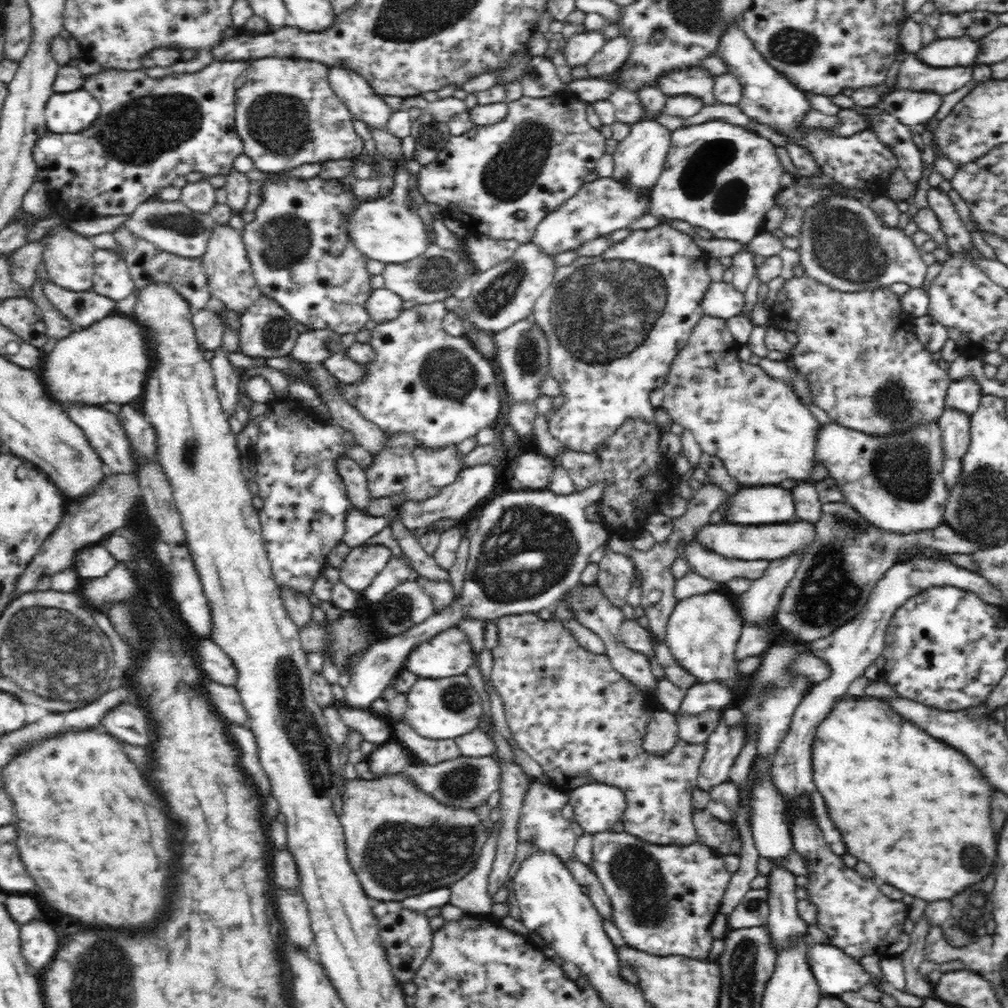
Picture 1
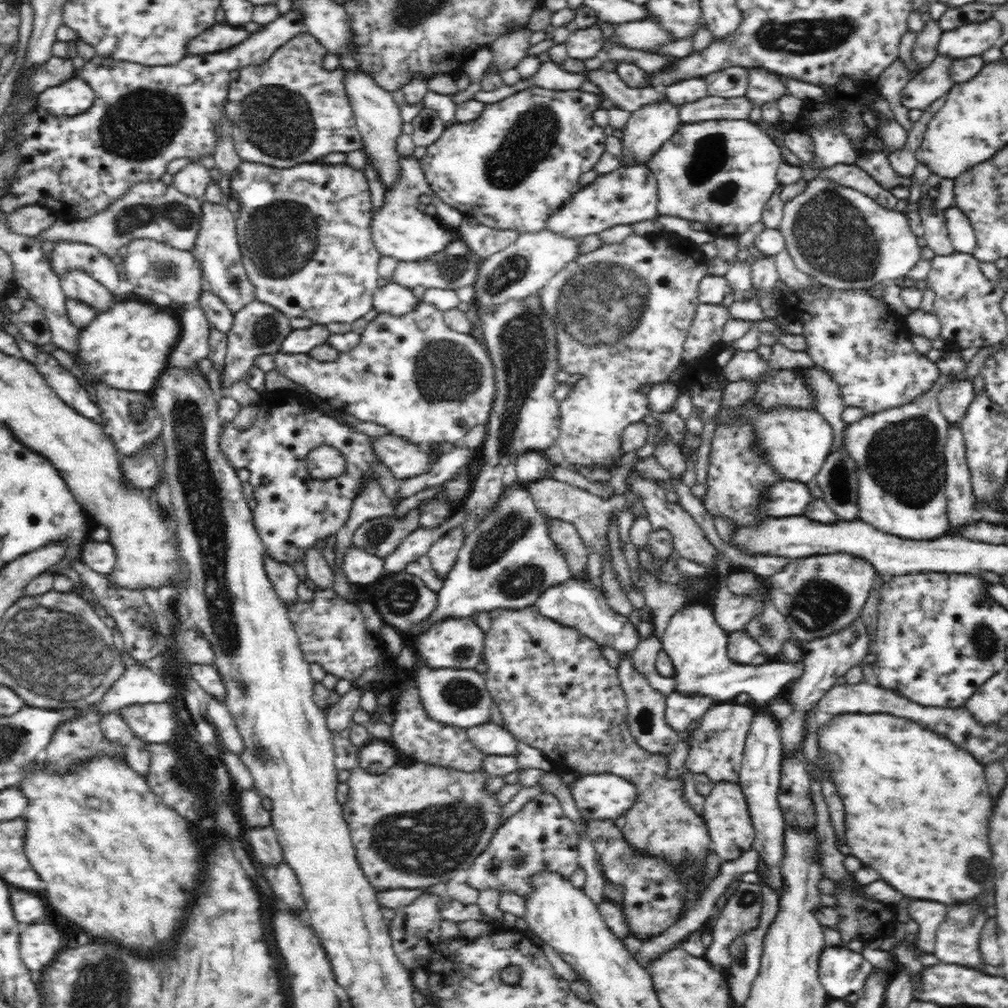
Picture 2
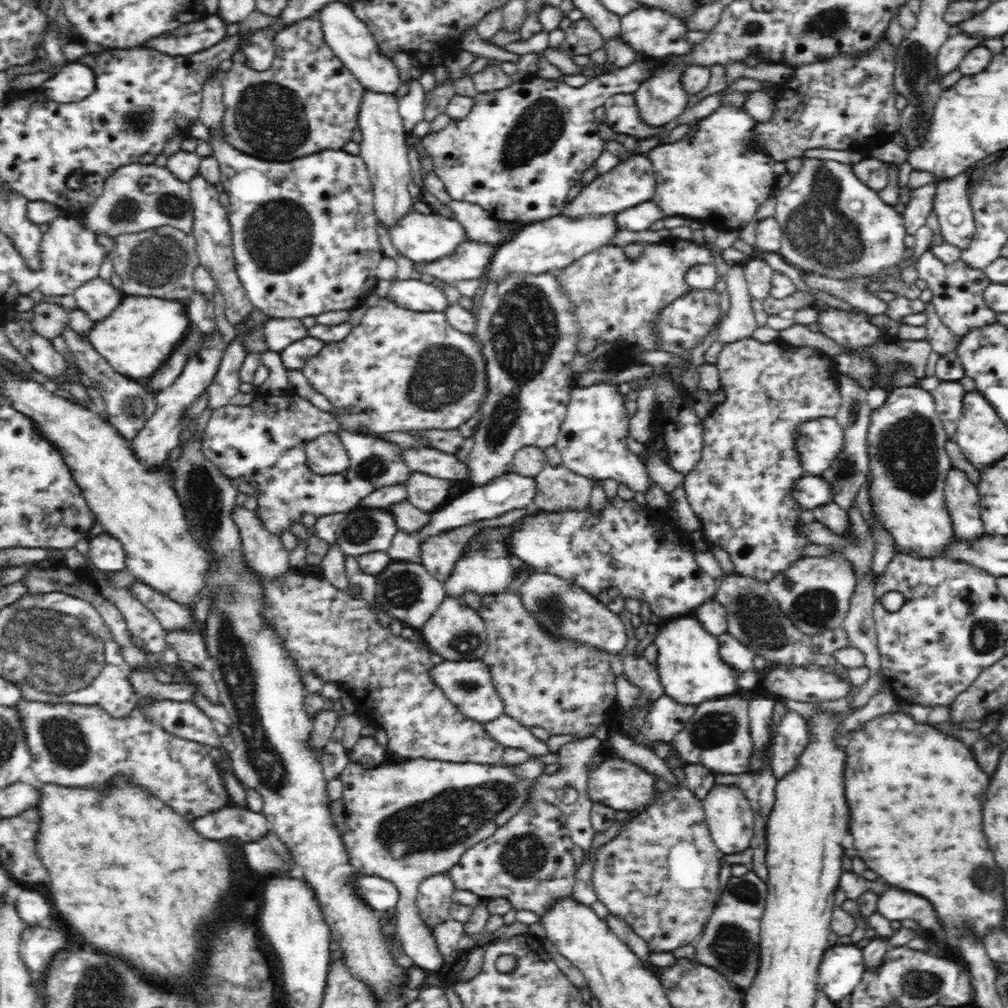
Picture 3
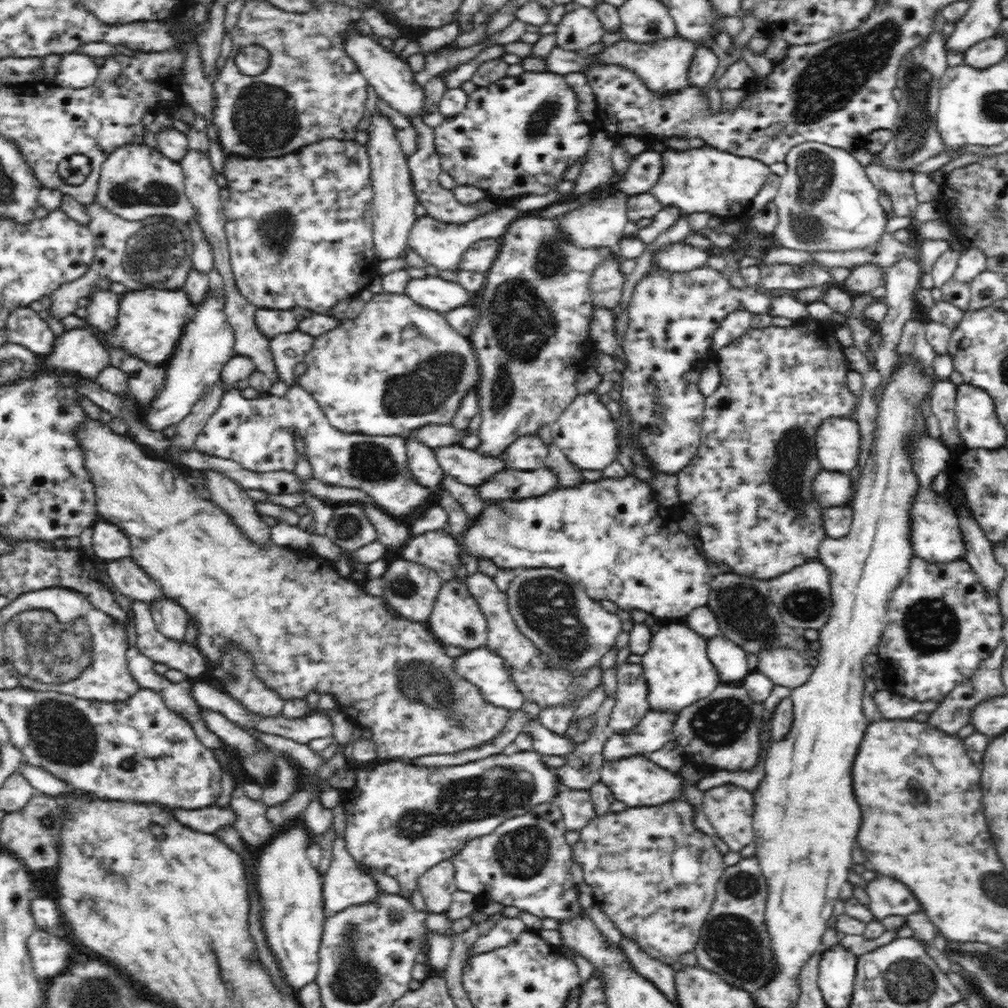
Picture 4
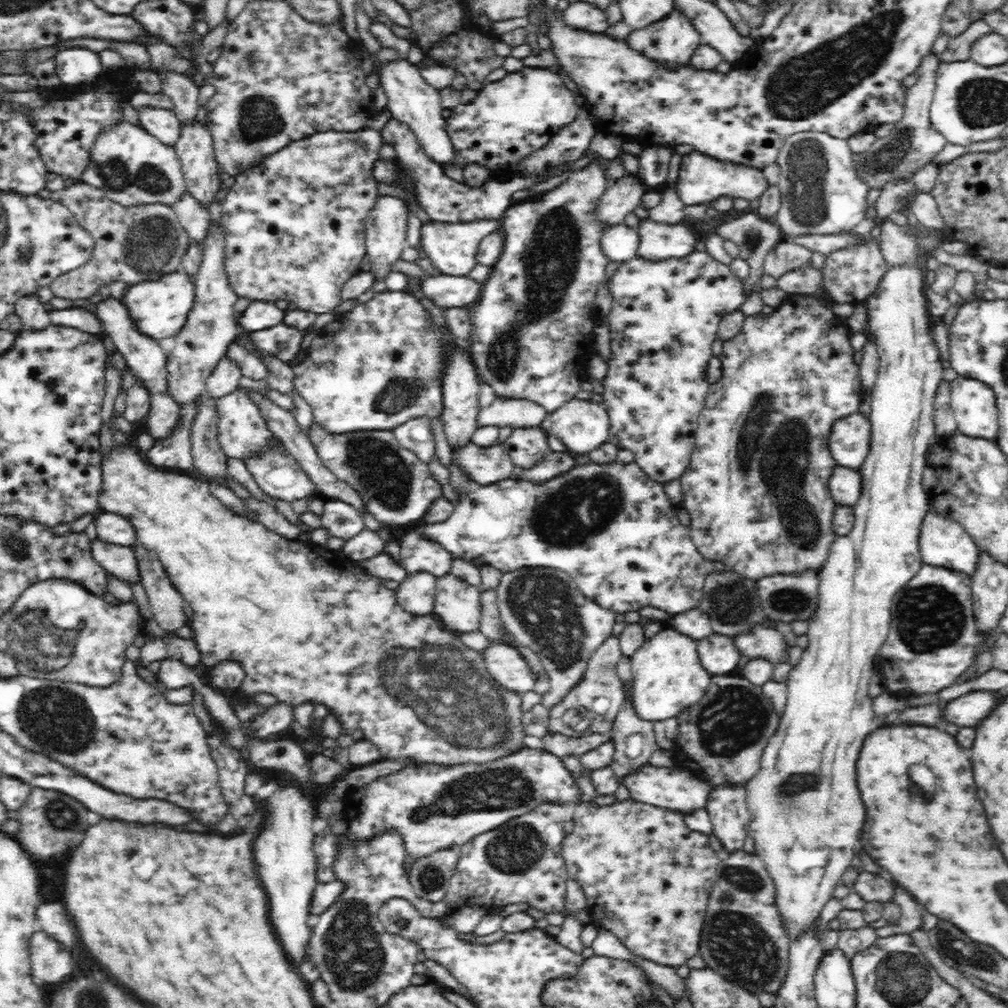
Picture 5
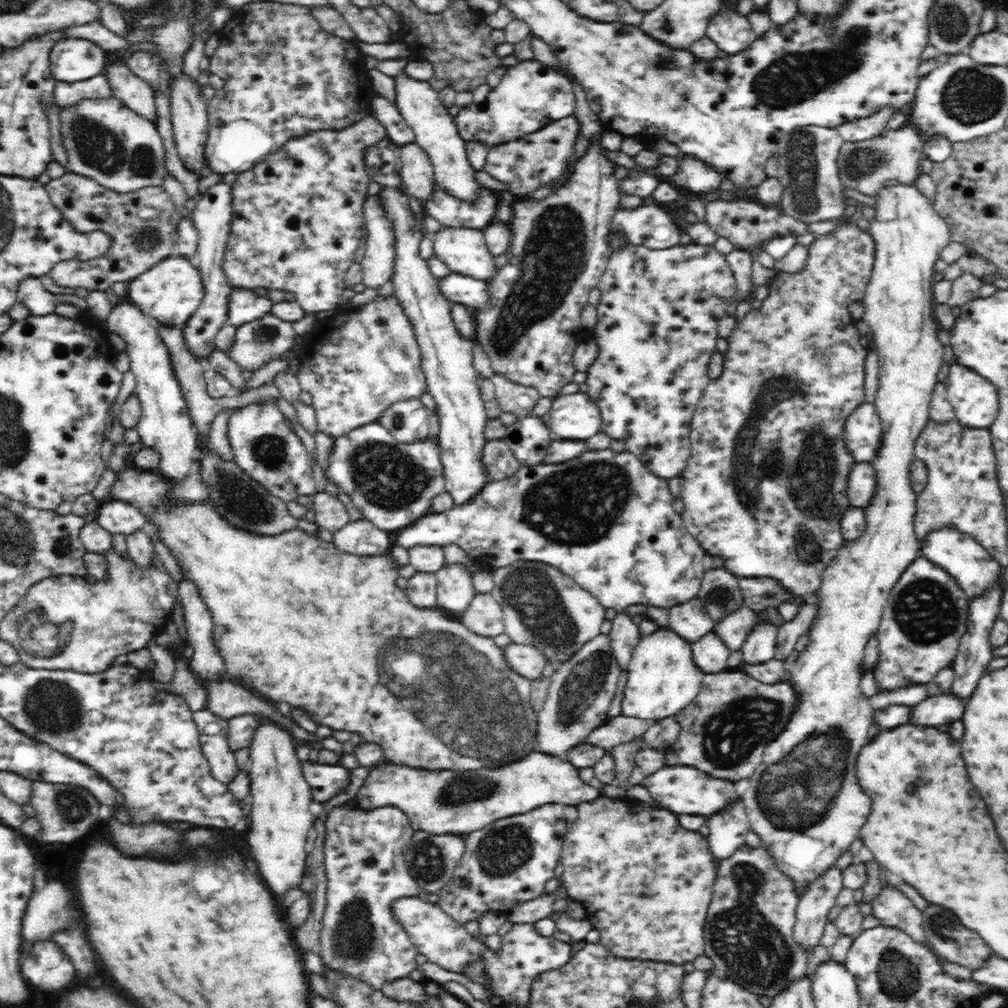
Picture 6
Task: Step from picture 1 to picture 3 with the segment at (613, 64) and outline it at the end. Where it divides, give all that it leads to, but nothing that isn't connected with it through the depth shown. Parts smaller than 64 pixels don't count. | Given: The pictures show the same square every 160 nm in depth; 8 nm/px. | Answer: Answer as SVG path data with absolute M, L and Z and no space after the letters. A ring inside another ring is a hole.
M640 4L636 10L620 17L621 37L641 57L663 59L664 57L684 57L696 51L697 45L686 38L688 29L669 13L661 9Z

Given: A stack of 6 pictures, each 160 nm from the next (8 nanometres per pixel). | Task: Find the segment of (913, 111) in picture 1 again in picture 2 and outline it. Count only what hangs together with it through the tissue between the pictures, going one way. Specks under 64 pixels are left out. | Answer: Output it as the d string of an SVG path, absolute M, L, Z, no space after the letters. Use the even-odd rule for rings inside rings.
M937 58L926 68L914 74L902 89L900 103L908 112L927 109L934 101L946 96L953 87L950 68L953 60Z

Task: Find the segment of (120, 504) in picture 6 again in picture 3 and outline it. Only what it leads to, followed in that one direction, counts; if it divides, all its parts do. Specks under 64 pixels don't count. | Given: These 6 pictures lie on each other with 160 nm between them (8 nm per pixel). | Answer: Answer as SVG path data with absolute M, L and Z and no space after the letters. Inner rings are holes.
M108 533L91 536L89 542L89 559L98 571L123 571L126 567L126 551L122 543Z

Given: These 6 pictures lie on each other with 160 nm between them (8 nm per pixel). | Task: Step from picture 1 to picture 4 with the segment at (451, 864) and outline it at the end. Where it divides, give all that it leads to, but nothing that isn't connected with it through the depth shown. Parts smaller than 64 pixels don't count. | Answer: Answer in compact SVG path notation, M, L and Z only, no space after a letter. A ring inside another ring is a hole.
M519 750L510 755L492 754L457 766L428 767L403 760L388 760L355 771L355 785L344 794L346 848L359 864L378 868L398 880L399 894L410 898L410 892L417 889L417 880L423 872L441 860L452 860L469 840L490 834L502 822L528 814L535 806L564 796L561 777L546 766L544 757L534 750Z

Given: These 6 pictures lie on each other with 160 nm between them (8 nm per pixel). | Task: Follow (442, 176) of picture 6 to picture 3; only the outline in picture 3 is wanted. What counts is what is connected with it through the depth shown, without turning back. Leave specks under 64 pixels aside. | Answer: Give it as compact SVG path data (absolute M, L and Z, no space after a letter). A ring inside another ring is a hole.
M334 2L320 10L319 16L323 23L326 43L367 90L386 95L394 95L398 92L398 88L404 83L400 69L390 56L381 52L379 43L370 32L369 26L360 17L355 16L352 8L340 2Z

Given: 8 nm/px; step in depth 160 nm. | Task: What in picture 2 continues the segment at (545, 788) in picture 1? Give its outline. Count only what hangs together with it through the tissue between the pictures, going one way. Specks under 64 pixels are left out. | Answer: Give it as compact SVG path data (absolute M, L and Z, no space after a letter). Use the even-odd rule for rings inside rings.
M538 792L533 800L524 805L497 828L484 852L474 859L468 870L468 884L471 887L514 890L520 896L532 894L532 877L540 871L557 872L564 879L579 868L577 861L580 840L573 820L564 816L559 800L550 792Z

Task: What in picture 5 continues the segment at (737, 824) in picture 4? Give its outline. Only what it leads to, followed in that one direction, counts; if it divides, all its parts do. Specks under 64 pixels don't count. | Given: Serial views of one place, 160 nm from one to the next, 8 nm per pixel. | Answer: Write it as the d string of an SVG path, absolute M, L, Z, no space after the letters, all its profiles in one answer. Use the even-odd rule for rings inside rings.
M730 785L716 786L714 788L716 788L716 790L712 791L706 804L706 809L709 812L711 820L712 833L722 842L724 850L728 850L729 853L740 851L749 836L747 826L751 819L751 814L745 801L745 787L742 785Z

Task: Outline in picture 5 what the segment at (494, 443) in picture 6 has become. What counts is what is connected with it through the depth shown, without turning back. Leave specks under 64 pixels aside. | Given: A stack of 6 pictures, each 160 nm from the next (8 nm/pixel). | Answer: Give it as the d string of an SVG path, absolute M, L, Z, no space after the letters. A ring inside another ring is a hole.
M496 442L493 446L466 444L456 452L456 458L478 486L498 483L513 477L517 472L504 443Z

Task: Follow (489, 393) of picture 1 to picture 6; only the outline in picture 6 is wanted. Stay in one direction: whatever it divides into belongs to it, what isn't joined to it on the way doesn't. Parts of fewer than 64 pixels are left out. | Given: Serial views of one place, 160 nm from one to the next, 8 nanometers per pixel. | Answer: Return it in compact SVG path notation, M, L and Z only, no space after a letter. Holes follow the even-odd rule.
M393 294L378 295L360 307L341 308L335 315L317 323L299 353L297 377L302 390L312 395L315 423L320 432L332 438L344 436L355 428L377 421L379 414L396 399L420 398L428 390L421 369L419 346L411 327Z

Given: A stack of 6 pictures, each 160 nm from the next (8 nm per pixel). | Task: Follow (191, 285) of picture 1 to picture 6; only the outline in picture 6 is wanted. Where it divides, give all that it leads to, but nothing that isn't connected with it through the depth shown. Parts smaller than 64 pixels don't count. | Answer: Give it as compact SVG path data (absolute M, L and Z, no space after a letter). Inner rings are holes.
M68 170L61 177L51 178L43 185L50 202L60 210L61 217L76 232L99 230L112 235L112 246L107 256L84 262L62 260L54 264L54 268L48 272L54 284L74 289L85 288L88 291L106 291L114 282L128 283L171 254L176 212L172 197L162 185L118 192Z

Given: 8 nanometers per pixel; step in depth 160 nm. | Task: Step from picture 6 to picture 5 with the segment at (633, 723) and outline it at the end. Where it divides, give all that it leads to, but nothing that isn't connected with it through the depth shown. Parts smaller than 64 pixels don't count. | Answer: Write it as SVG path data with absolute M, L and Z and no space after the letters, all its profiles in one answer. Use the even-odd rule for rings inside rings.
M612 730L608 732L593 732L580 738L569 737L562 734L547 734L542 737L544 749L552 754L562 757L565 755L581 755L585 752L598 749L602 744L613 740Z

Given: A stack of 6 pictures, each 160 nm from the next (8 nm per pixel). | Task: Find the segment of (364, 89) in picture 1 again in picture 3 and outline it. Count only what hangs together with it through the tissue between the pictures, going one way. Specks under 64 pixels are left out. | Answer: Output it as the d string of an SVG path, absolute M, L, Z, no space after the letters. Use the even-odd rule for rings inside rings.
M366 90L358 116L358 127L362 135L359 155L364 159L371 178L374 214L377 223L389 233L405 218L406 214L414 210L415 203L408 190L412 176L408 163L408 150L404 141L407 134L400 119L397 100L394 95Z

